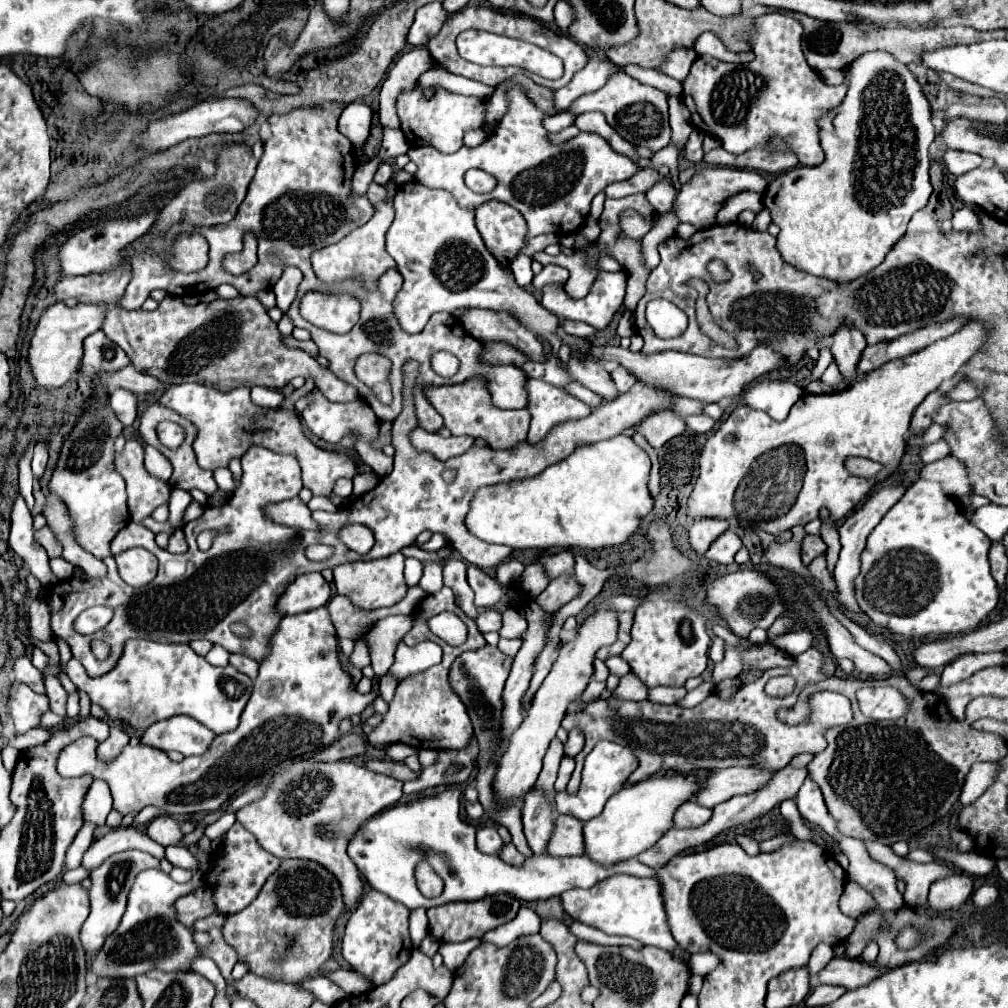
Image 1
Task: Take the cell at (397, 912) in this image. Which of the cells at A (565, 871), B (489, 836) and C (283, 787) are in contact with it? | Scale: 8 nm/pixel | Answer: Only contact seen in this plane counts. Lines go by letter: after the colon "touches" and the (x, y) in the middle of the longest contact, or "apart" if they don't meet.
A: touches (391, 898)
B: apart
C: touches (356, 904)

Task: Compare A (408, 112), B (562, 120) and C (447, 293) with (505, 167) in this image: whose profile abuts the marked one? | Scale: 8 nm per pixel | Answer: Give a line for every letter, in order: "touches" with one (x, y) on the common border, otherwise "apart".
A: touches (438, 149)
B: touches (542, 124)
C: touches (448, 191)

